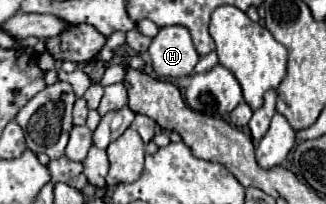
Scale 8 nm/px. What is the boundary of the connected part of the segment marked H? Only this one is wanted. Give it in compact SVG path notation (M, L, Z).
M178 25L160 29L158 35L152 39L148 53L152 59L152 69L160 77L174 77L174 79L192 75L200 59L188 29L182 29Z

